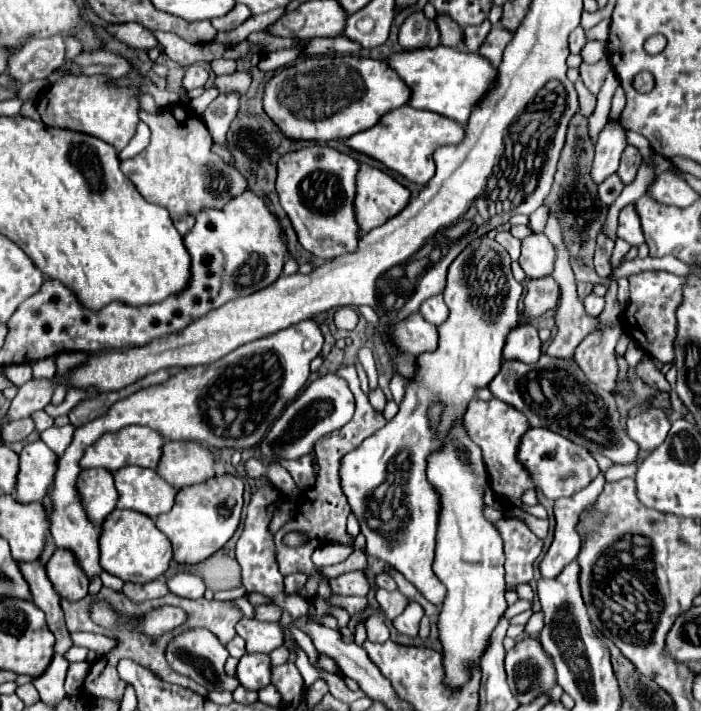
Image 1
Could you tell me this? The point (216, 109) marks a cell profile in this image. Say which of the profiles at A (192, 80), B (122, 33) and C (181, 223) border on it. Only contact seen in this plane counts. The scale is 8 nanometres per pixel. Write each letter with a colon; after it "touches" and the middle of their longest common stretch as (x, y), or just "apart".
A: apart
B: apart
C: touches (207, 128)

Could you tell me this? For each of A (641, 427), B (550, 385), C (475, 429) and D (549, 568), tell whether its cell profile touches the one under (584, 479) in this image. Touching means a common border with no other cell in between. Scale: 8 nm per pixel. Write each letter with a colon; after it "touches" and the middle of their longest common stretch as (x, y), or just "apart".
A: apart
B: touches (564, 436)
C: touches (522, 463)
D: touches (580, 489)

